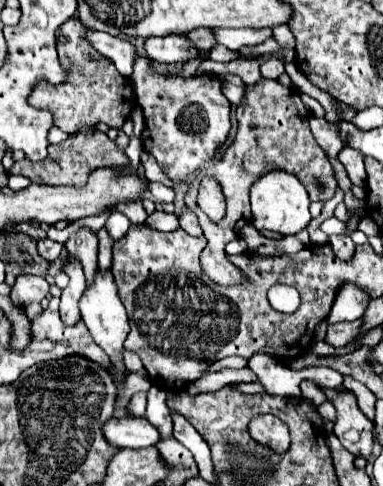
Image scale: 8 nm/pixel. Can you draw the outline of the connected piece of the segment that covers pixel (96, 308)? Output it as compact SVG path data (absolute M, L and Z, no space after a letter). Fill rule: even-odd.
M96 270L96 278L92 282L92 286L88 286L80 298L80 316L82 322L86 324L92 340L110 356L110 360L114 362L114 378L116 384L122 388L122 380L124 380L124 364L122 364L122 352L124 352L124 338L130 332L130 324L128 324L128 316L126 316L126 308L118 296L118 288L114 284L112 272L110 270Z

